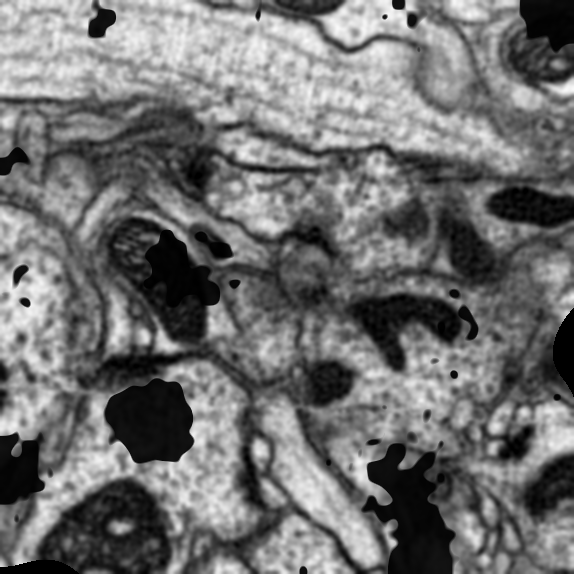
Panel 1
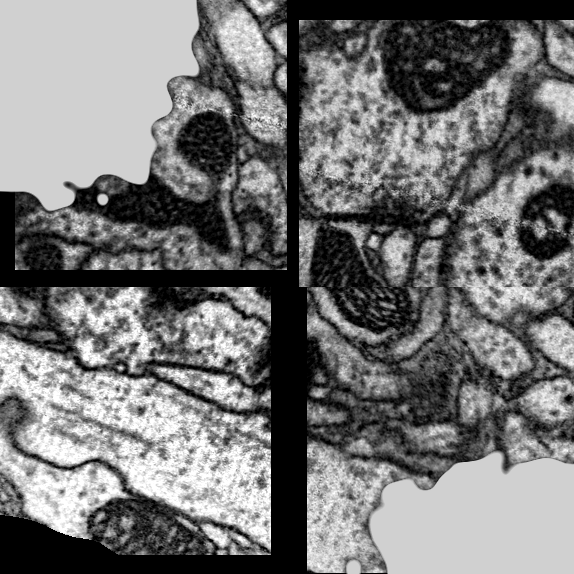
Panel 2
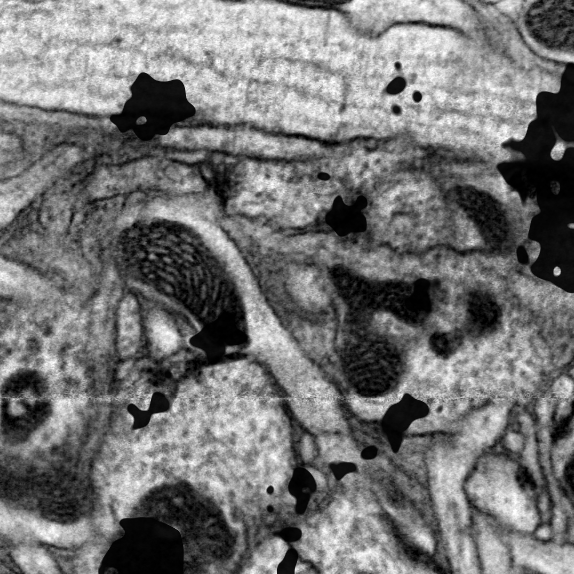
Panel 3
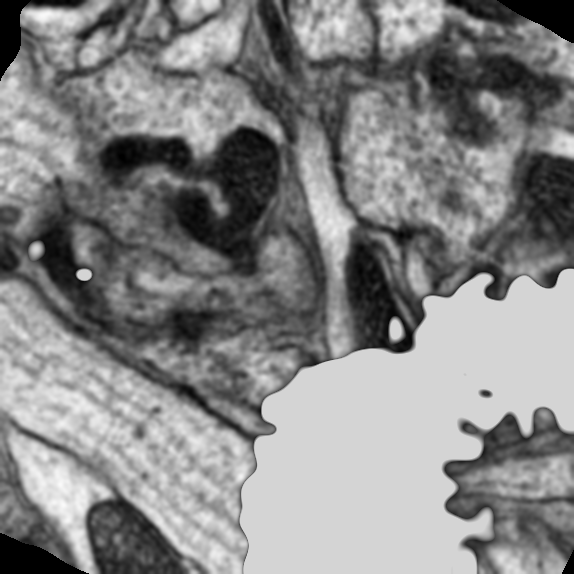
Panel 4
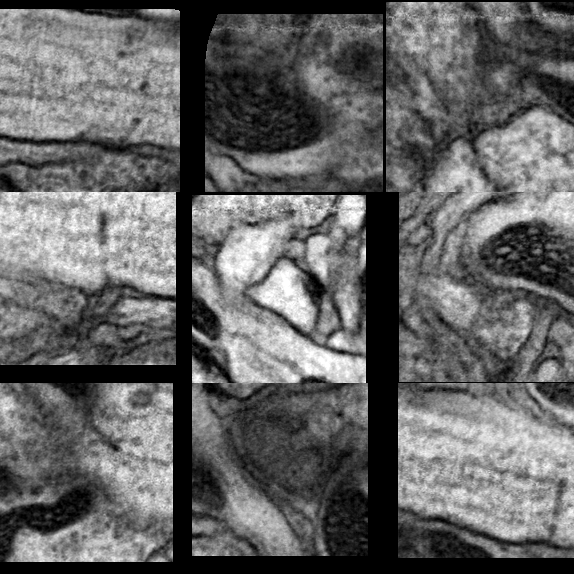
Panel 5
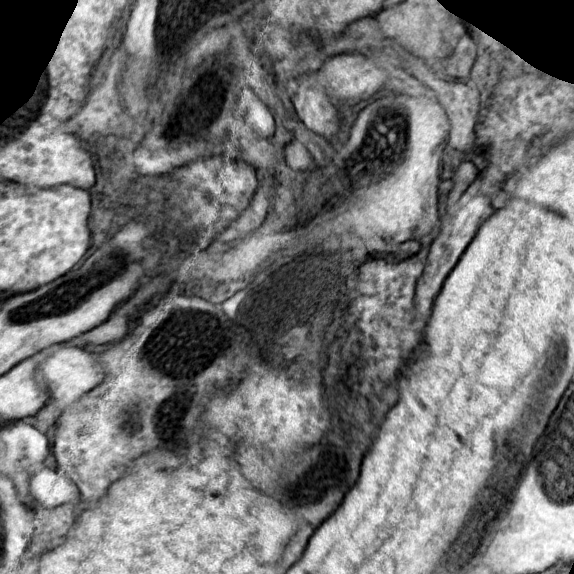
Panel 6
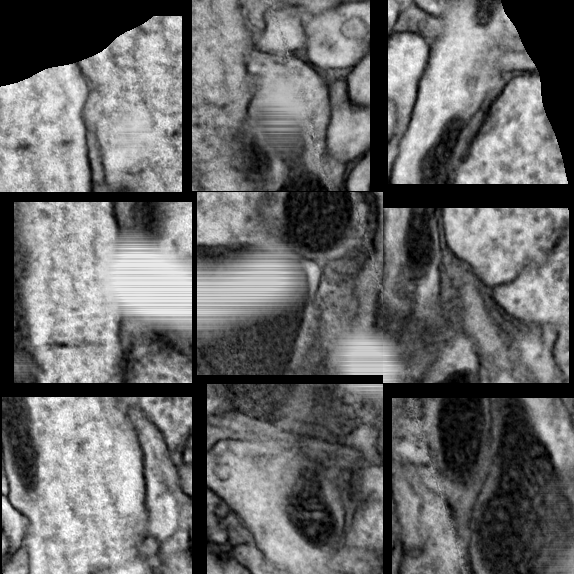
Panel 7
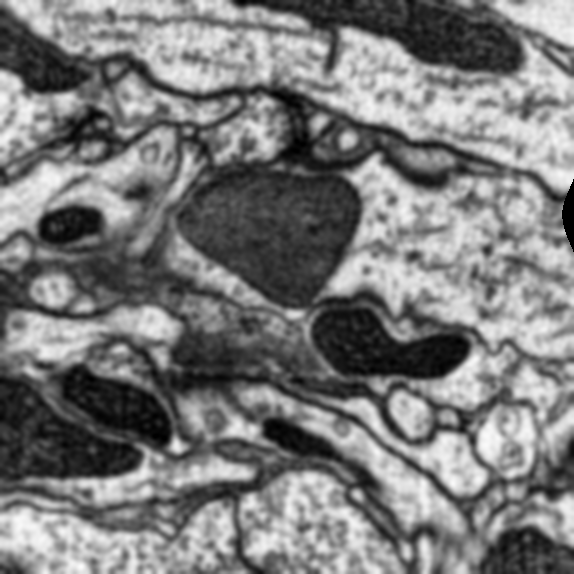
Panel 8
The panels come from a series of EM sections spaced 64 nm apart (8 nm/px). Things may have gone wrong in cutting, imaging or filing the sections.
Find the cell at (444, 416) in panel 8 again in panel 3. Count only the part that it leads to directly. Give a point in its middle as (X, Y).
(513, 441)

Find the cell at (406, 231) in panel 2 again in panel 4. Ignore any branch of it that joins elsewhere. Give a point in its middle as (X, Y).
(417, 270)

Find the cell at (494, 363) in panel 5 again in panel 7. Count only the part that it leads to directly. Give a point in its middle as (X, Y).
(288, 501)

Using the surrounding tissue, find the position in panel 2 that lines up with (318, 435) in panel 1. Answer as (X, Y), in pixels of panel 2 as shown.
(222, 84)

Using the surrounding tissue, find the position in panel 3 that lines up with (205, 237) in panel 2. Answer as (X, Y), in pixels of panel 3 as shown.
(356, 278)

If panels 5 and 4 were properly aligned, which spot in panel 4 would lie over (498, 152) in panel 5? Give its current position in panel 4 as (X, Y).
(357, 38)

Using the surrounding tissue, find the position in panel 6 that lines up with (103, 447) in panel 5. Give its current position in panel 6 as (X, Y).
(221, 486)

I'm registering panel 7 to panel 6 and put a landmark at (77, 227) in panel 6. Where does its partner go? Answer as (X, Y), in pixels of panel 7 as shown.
(470, 252)

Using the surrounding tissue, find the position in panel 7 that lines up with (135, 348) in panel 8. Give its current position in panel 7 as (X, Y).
(404, 432)

